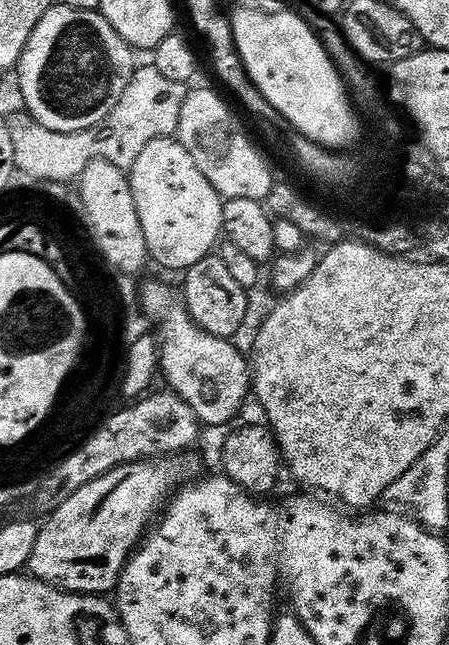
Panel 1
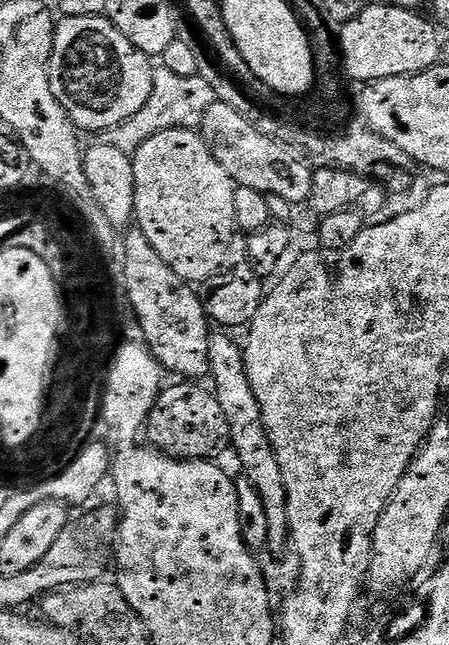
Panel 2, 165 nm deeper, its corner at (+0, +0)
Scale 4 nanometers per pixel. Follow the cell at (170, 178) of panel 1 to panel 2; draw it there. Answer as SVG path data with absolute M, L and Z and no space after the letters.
M180 126L184 128L164 128L161 132L156 132L137 152L134 152L132 165L134 166L134 186L136 193L134 194L134 202L136 203L135 223L144 231L146 238L150 238L150 246L154 246L154 250L158 250L158 254L162 258L162 262L166 262L166 266L170 266L170 270L174 270L174 274L178 278L189 282L197 282L196 280L207 281L209 278L215 277L217 273L225 267L224 259L228 256L228 247L232 244L232 235L237 235L236 215L234 214L234 194L238 187L235 180L230 178L230 174L222 166L222 162L218 162L218 158L214 158L212 151L206 146L203 136L199 131L188 129L188 126Z

